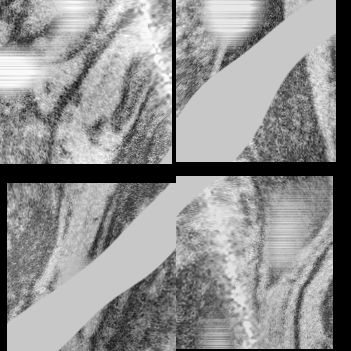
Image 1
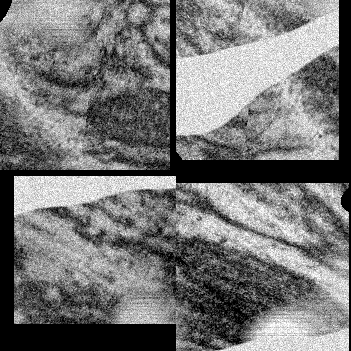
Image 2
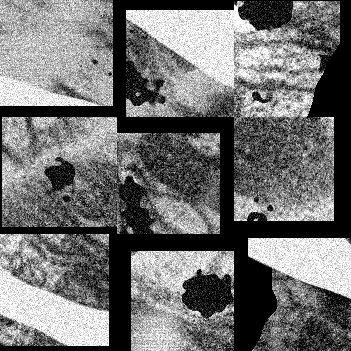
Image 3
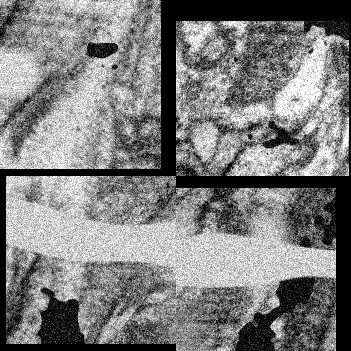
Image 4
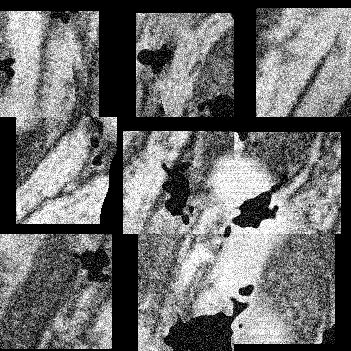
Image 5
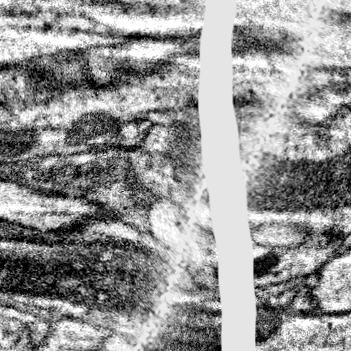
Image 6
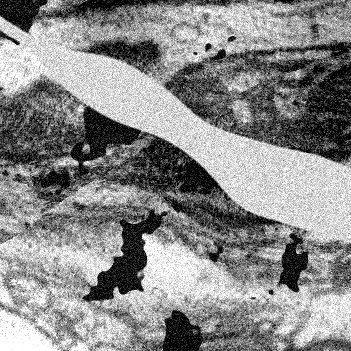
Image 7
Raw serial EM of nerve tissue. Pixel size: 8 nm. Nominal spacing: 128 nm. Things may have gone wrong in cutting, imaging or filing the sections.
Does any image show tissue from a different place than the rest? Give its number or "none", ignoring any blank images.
none

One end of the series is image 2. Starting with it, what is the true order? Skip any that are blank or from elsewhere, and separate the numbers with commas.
2, 5, 1, 7, 3, 6, 4

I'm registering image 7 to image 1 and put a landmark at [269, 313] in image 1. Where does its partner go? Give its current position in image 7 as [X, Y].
[249, 40]

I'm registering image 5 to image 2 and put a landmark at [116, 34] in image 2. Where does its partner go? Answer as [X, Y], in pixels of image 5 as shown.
[93, 38]

